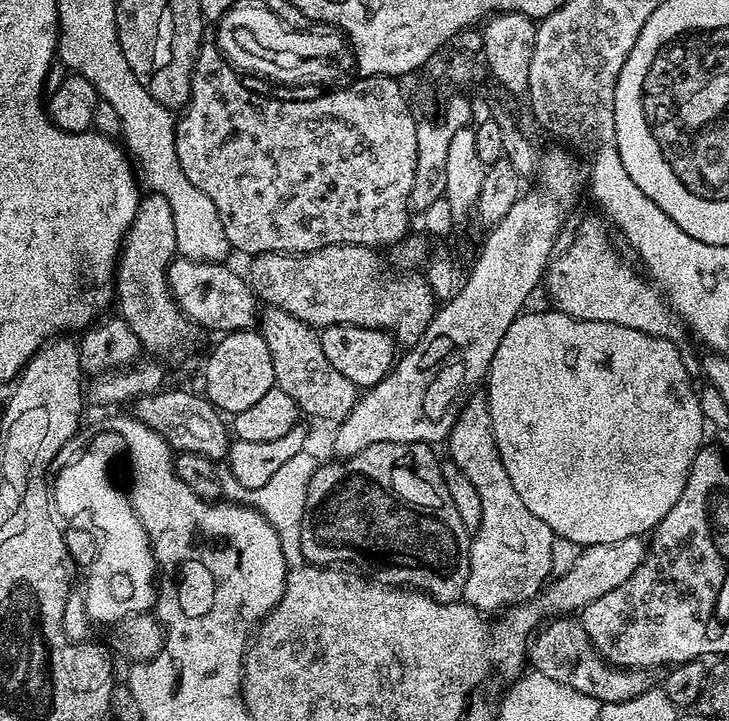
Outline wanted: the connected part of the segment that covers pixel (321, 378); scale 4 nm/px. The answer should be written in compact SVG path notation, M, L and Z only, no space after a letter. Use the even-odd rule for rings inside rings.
M265 307L259 313L258 331L264 337L266 347L270 349L270 362L274 362L276 387L286 390L286 394L290 394L290 398L294 398L294 402L300 407L301 413L305 417L313 416L316 420L341 422L346 419L347 415L354 410L358 399L358 389L354 382L350 382L350 378L338 374L338 370L334 370L334 366L330 366L330 361L322 350L320 332L311 324L294 318L294 314L286 314L286 310L270 307Z

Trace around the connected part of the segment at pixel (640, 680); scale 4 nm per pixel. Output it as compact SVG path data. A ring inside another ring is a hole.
M576 618L549 619L530 641L530 664L535 671L546 674L546 678L554 678L554 682L562 682L599 700L601 705L626 702L658 684L657 673L651 668L617 668L609 664L596 651L584 625Z

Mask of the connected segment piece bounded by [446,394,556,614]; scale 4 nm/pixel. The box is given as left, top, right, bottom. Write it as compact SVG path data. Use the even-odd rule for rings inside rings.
M472 394L463 401L458 415L453 419L452 430L446 439L447 455L456 463L458 470L466 474L466 479L478 490L478 498L482 501L482 522L476 532L471 533L470 539L470 574L466 578L463 603L478 609L481 614L488 612L503 613L505 610L524 604L540 595L542 589L549 583L552 576L550 566L550 550L554 546L556 536L535 514L526 510L518 490L510 482L510 474L506 474L506 466L502 466L502 458L498 454L498 446L494 438L494 426L490 418L487 395Z

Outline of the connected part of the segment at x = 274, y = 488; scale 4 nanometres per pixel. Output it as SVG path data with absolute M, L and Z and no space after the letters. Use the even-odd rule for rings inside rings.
M308 450L299 452L294 454L294 458L290 458L290 462L282 462L278 466L278 470L274 470L274 474L270 474L268 480L257 483L251 489L253 492L246 497L248 507L261 512L266 518L266 522L270 522L270 526L274 526L274 530L282 542L282 554L289 566L300 566L305 563L300 549L302 514L306 506L306 490L310 486L310 478L314 478L318 467L318 460L315 460L310 452Z

